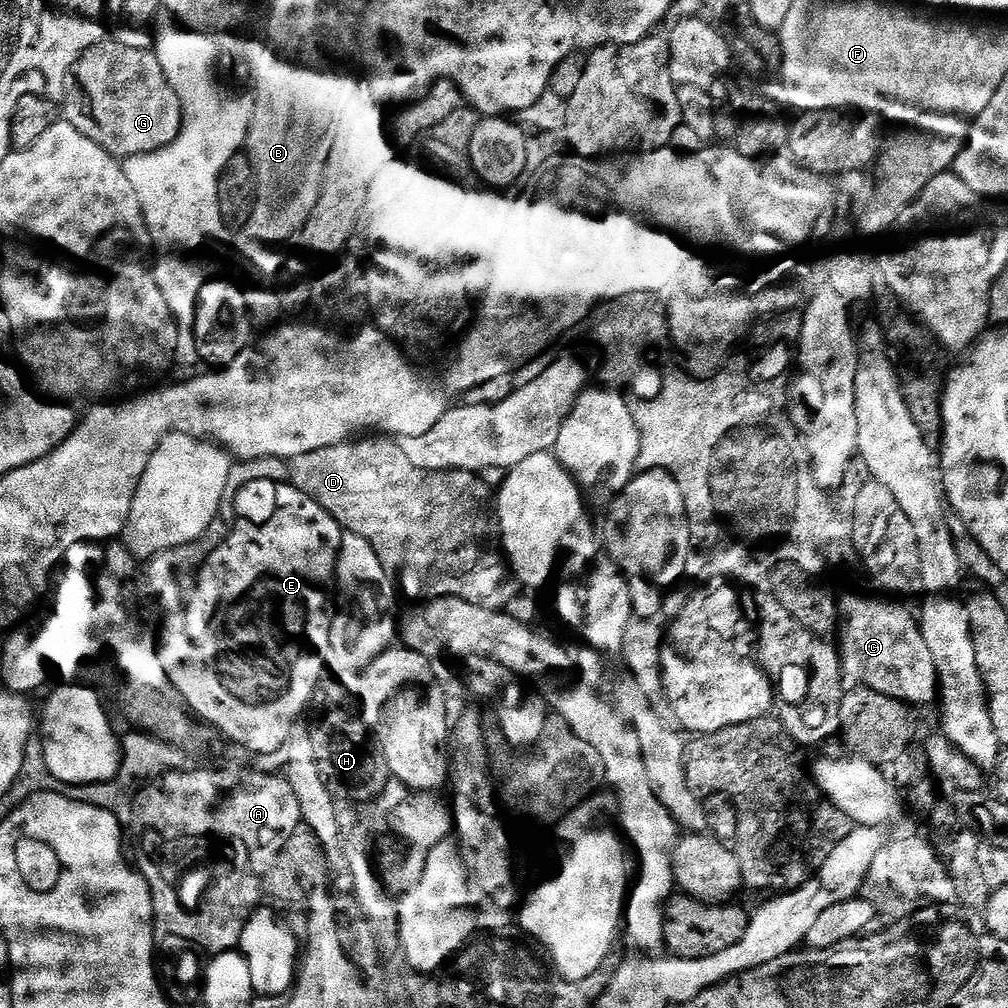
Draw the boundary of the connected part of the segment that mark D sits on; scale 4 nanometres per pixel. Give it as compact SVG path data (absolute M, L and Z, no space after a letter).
M356 438L347 444L326 446L322 450L314 450L310 454L296 456L294 459L287 461L286 468L288 468L287 483L294 485L298 490L302 490L302 494L314 498L314 502L318 502L318 506L322 506L340 523L344 532L358 534L358 538L366 538L366 542L370 542L370 546L374 546L374 554L378 554L378 562L382 562L382 570L386 570L386 574L392 577L403 595L405 592L410 599L416 600L412 602L458 598L495 612L506 610L508 615L513 616L515 620L521 620L526 625L533 623L532 619L536 616L536 604L532 600L523 600L522 597L516 596L518 585L510 575L510 569L501 549L497 547L493 540L493 537L497 535L498 528L494 523L493 509L490 507L490 489L480 480L477 473L463 472L462 470L450 470L449 472L418 470L418 466L414 466L414 462L410 462L410 458L406 458L406 454L402 454L399 443L392 438Z

